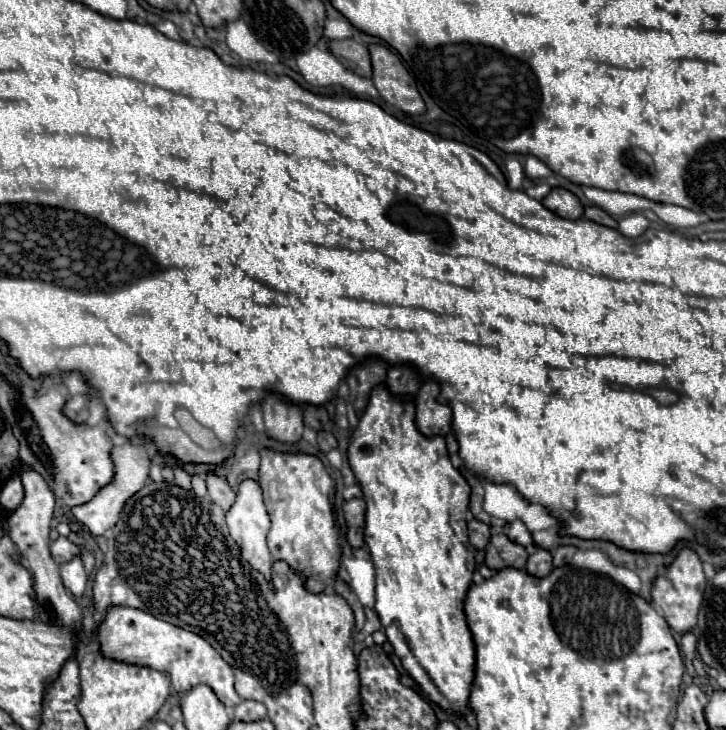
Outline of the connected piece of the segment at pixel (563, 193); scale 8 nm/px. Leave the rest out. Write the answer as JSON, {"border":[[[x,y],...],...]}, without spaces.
{"border":[[[554,187],[546,195],[546,199],[542,199],[542,205],[564,219],[580,219],[584,215],[584,207],[580,199],[562,187]]]}

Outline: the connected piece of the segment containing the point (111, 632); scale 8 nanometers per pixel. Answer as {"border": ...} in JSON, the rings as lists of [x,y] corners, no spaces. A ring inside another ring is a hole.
{"border":[[[112,607],[108,609],[104,621],[98,627],[98,641],[102,643],[102,653],[110,659],[118,659],[134,665],[148,665],[158,671],[166,671],[172,677],[172,687],[178,693],[186,693],[198,683],[214,689],[218,699],[230,707],[238,705],[242,699],[234,689],[234,673],[222,655],[204,639],[192,631],[178,629],[162,619],[152,617],[134,607]]]}

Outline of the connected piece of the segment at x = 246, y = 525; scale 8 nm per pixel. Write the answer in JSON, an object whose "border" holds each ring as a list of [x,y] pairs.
{"border":[[[244,479],[236,489],[236,501],[226,511],[226,523],[230,529],[230,535],[242,549],[242,557],[260,573],[264,573],[266,579],[270,579],[270,567],[272,567],[272,555],[266,545],[266,535],[270,529],[270,519],[266,513],[266,505],[262,501],[262,489],[254,479]]]}

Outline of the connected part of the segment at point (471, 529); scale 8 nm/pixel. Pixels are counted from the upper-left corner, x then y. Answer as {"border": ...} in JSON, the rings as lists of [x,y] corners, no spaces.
{"border":[[[472,519],[468,523],[468,535],[470,535],[470,543],[476,549],[484,549],[486,543],[490,541],[490,527],[478,519]]]}

